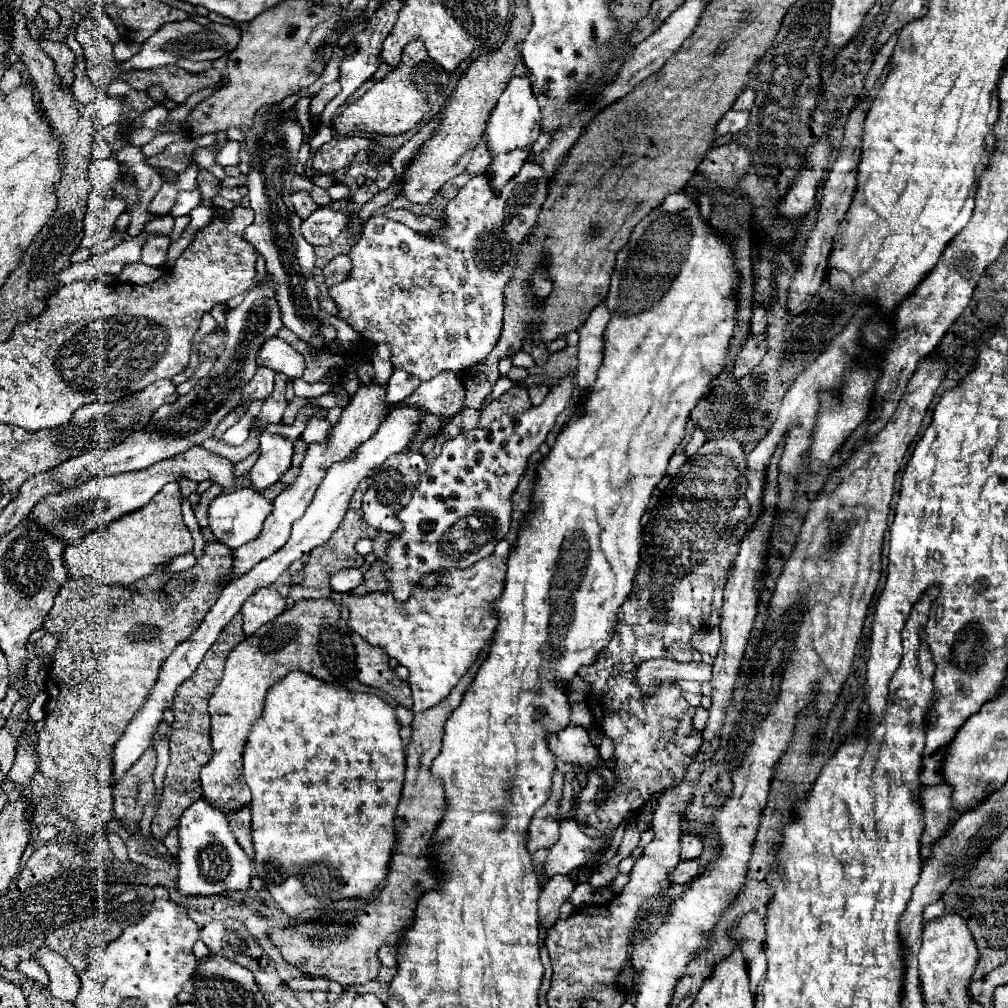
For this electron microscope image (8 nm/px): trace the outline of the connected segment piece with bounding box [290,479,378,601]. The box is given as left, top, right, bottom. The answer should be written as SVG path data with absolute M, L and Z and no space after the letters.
M364 479L364 481L358 485L356 493L352 495L350 509L346 511L346 517L344 517L344 521L340 523L340 527L334 531L332 539L330 539L326 545L312 549L312 553L310 553L310 557L308 557L308 563L304 565L306 577L302 579L300 585L294 585L294 587L290 589L290 595L292 595L294 601L300 601L300 599L316 599L316 597L330 597L330 595L332 595L332 591L330 591L330 575L334 575L336 571L340 571L340 569L344 569L344 567L362 567L362 565L366 563L364 557L362 557L360 553L356 553L354 543L356 543L358 539L376 539L376 537L378 537L378 533L376 533L374 529L370 529L370 527L362 521L362 509L360 509L360 505L362 505L362 495L366 493L368 485L370 485L370 479Z

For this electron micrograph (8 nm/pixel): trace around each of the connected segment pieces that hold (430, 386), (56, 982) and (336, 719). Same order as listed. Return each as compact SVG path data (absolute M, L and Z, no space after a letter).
M446 371L426 383L420 383L420 387L408 399L404 399L398 405L392 405L390 409L400 409L402 405L414 405L418 409L424 407L426 411L432 411L448 419L462 409L462 397L464 397L464 387L460 375Z
M44 947L40 951L36 951L34 961L38 961L48 973L50 993L62 1001L74 1001L74 997L78 995L78 989L80 989L80 979L72 971L72 965L66 959L60 959L60 955L56 955L56 951L48 951Z
M304 671L288 673L280 683L276 683L268 691L264 713L254 723L248 735L248 743L244 751L244 779L252 791L250 811L252 811L252 841L256 849L254 869L256 869L256 875L262 879L264 887L270 891L272 899L290 919L306 923L308 919L300 919L300 915L314 913L310 921L316 921L322 917L318 915L318 911L322 911L324 907L336 901L344 901L344 899L366 899L380 885L380 881L386 877L386 867L394 849L394 839L396 839L394 817L396 817L396 807L402 795L404 771L406 771L406 753L404 753L404 743L400 739L400 725L396 721L394 709L380 697L328 685Z

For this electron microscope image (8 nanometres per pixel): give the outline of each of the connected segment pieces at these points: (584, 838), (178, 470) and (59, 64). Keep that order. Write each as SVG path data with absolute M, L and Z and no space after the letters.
M566 817L562 821L560 839L552 847L544 863L546 879L556 873L568 875L570 871L582 867L584 863L588 863L588 859L592 859L592 855L596 855L596 851L600 851L600 847L606 849L608 843L610 839L588 839L588 835L580 831L580 825L574 818Z
M192 447L182 455L154 463L152 467L142 471L130 471L130 473L112 475L112 477L94 477L74 489L46 495L44 499L40 499L40 503L36 503L36 507L32 507L26 519L36 523L42 531L48 531L48 535L64 541L66 545L76 545L90 531L106 527L108 523L114 523L116 519L144 507L166 483L178 481L180 477L186 477L192 481L210 479L222 487L230 487L230 485L240 487L238 477L234 475L234 463L206 451L204 447Z
M33 22L28 25L28 29L32 37L40 41L42 50L54 59L56 73L62 79L62 83L68 83L68 87L70 87L74 83L74 73L72 73L72 69L74 69L74 53L70 51L70 47L64 43L45 39Z

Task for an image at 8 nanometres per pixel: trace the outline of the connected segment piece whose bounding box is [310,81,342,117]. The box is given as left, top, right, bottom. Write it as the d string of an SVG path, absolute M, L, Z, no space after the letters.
M338 81L324 85L324 87L312 97L312 103L310 103L310 117L312 117L312 115L314 115L314 117L320 117L322 111L324 111L324 107L340 93L340 89L342 89L342 87L340 87Z

